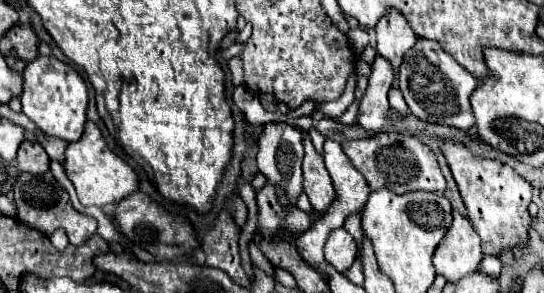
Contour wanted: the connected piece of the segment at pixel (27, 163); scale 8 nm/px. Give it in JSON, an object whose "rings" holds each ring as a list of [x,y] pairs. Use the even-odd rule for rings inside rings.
{"rings":[[[24,140],[20,144],[16,162],[18,162],[20,172],[42,174],[42,172],[50,170],[50,158],[48,158],[46,150],[38,142],[30,142],[30,140]]]}

